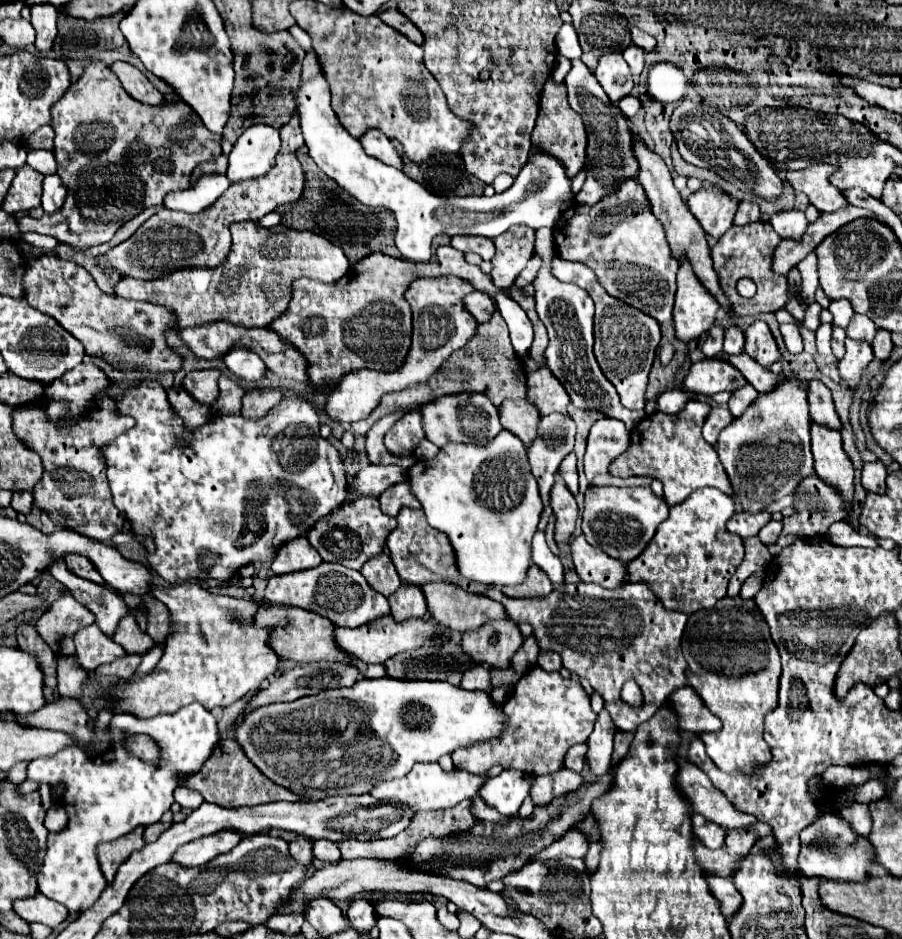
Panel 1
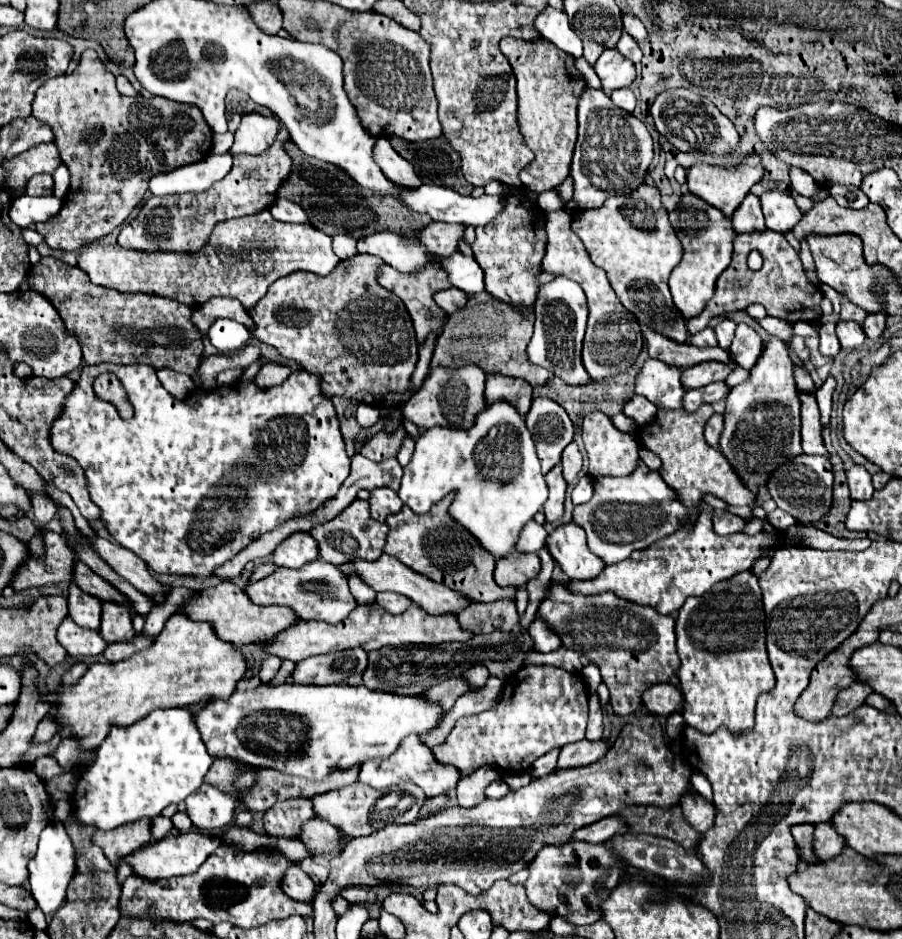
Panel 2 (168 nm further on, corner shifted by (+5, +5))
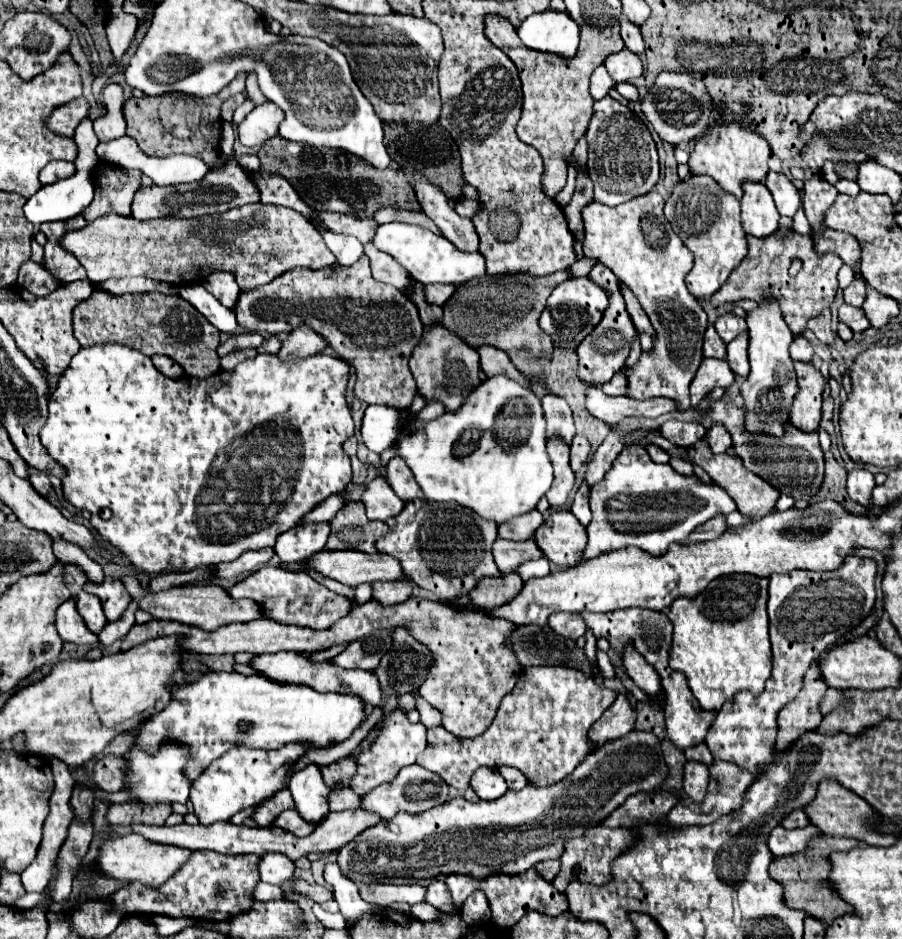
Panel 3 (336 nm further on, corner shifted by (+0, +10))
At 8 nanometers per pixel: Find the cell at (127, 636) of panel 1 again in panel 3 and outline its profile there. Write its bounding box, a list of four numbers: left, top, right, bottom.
[84,578,132,622]

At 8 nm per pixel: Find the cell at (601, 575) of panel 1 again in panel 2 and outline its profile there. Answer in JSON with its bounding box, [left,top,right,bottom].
[545,525,605,581]

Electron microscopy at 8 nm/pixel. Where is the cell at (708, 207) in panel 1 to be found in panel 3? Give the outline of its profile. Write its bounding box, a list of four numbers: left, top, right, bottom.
[690,108,772,198]

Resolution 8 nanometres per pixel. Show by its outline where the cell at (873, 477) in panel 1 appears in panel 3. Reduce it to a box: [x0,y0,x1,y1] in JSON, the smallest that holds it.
[848,470,874,506]

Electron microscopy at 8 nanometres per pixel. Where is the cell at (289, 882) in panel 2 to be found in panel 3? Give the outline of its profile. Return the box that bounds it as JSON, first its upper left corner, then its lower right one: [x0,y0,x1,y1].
[260,852,294,884]

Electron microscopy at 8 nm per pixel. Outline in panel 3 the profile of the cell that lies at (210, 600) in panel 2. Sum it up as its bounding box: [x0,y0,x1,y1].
[122,578,262,630]

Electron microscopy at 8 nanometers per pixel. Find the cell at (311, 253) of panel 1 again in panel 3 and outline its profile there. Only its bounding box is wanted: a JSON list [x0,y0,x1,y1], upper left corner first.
[60,202,336,288]

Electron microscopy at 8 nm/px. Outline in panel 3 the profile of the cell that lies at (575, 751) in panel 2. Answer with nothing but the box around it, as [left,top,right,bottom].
[590,694,636,744]

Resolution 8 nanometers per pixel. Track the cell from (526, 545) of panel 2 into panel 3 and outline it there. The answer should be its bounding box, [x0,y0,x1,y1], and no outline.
[498,510,544,540]

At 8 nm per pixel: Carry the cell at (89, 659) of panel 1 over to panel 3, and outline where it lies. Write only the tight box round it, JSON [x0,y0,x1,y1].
[56,598,98,646]

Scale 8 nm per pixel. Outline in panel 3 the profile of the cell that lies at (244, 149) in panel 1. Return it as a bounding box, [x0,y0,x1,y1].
[238,102,284,146]

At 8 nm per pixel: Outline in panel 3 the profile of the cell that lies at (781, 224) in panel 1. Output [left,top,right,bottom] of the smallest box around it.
[764,172,802,218]

